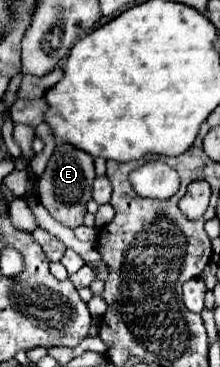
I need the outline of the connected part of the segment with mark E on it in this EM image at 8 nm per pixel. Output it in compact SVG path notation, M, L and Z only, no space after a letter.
M57 143L55 151L47 163L47 169L37 179L37 199L51 213L53 219L75 229L75 227L83 225L83 217L85 217L83 213L87 213L85 205L91 199L93 181L95 181L93 157L89 153L77 149L71 143Z

